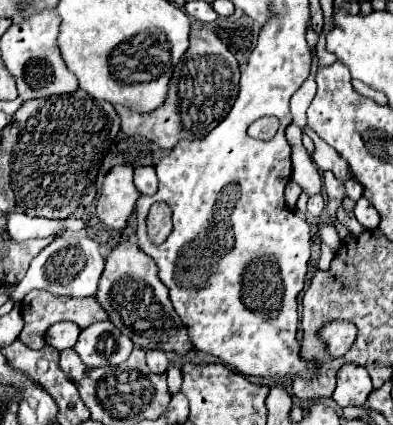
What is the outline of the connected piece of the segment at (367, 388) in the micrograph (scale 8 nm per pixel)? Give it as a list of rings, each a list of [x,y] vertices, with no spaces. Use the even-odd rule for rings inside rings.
[[[344,365],[338,369],[338,385],[332,395],[332,399],[340,407],[348,405],[364,405],[370,391],[372,391],[372,381],[368,377],[368,371],[360,365]]]

